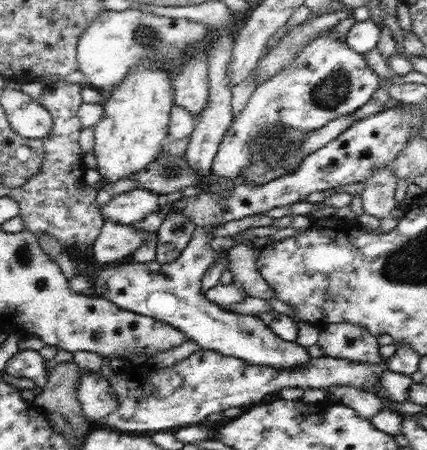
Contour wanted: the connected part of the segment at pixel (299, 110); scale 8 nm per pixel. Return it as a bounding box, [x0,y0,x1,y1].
[212,33,380,189]

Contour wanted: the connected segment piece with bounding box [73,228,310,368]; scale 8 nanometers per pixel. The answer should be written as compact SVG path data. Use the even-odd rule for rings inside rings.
M198 228L188 246L171 261L138 262L130 257L122 262L92 264L90 260L80 258L73 262L74 277L86 278L94 296L105 298L118 308L171 325L185 333L187 338L196 340L200 348L219 350L251 363L280 368L302 364L310 357L306 347L280 339L258 316L222 310L200 294L200 281L210 266L222 259L227 267L230 263L226 253L217 253L211 248L210 230L212 228Z

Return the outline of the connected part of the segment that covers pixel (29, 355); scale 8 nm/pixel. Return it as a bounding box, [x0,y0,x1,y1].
[5,350,48,388]

